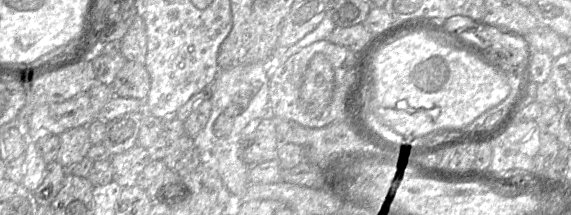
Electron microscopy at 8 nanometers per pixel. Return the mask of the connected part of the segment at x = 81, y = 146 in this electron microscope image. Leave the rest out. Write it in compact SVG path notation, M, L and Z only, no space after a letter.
M79 126L60 134L57 161L65 168L71 168L82 161L92 146L87 126Z

